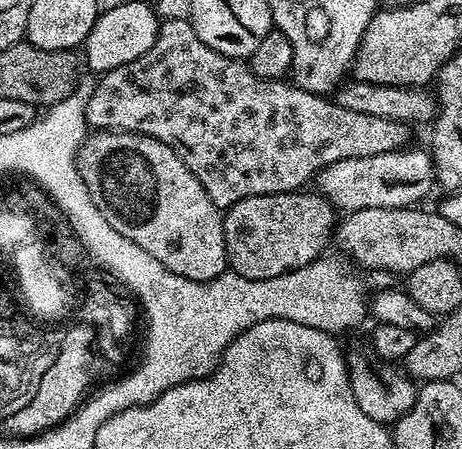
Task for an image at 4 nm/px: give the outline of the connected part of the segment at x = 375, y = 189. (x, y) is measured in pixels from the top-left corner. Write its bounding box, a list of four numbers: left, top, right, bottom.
[315,149,434,212]

